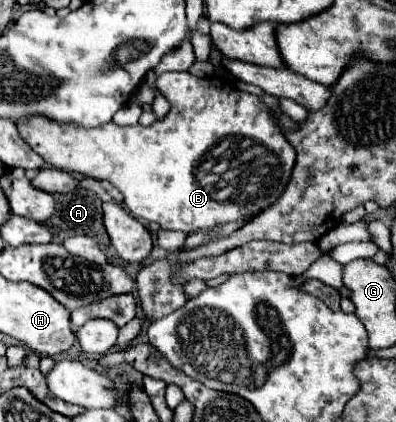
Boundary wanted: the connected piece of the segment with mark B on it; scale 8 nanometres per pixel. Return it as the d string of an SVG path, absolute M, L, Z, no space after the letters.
M171 71L171 73L161 73L157 77L157 87L161 89L161 93L167 95L167 101L171 105L169 113L155 121L153 125L149 127L143 127L143 125L131 125L131 127L119 127L115 125L113 121L97 127L97 129L83 129L83 127L77 127L77 125L63 125L63 123L55 123L47 117L31 117L31 119L25 119L21 121L17 127L19 127L19 133L21 137L33 147L33 151L37 151L51 167L55 169L69 169L69 171L75 171L75 173L81 173L81 175L87 175L87 177L95 177L99 181L107 179L111 185L115 185L123 197L125 197L125 205L127 209L131 211L133 217L137 219L145 219L145 221L155 221L161 225L161 229L171 229L171 231L183 231L183 233L195 233L195 231L207 231L207 229L213 229L213 227L221 227L225 223L233 223L233 221L241 221L241 219L253 219L255 215L259 215L261 211L273 207L273 203L279 199L279 171L291 171L293 169L293 163L295 163L295 151L291 147L291 143L285 139L285 135L281 133L281 129L275 125L275 121L271 119L271 113L269 109L259 101L259 97L251 95L251 93L243 93L239 89L235 89L233 85L225 83L223 79L213 79L213 77L195 77L187 71Z

